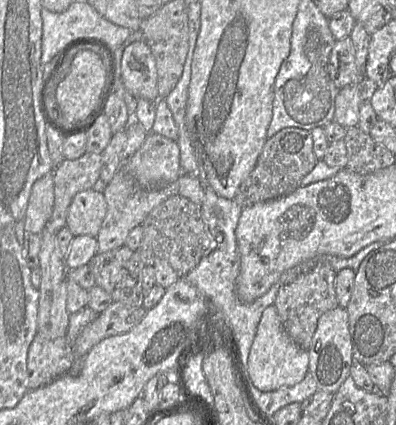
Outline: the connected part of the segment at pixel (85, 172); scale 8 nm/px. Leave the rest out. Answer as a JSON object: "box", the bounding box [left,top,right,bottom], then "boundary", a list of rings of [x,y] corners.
{"box":[45,152,102,234],"boundary":[[[86,152],[77,159],[66,159],[54,171],[55,203],[45,229],[57,234],[66,226],[69,205],[80,191],[92,189],[100,177],[102,157],[98,153]]]}

